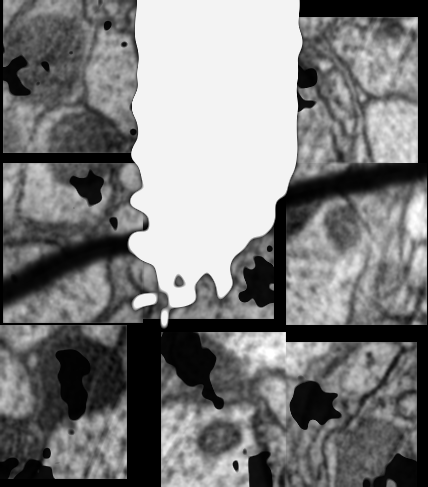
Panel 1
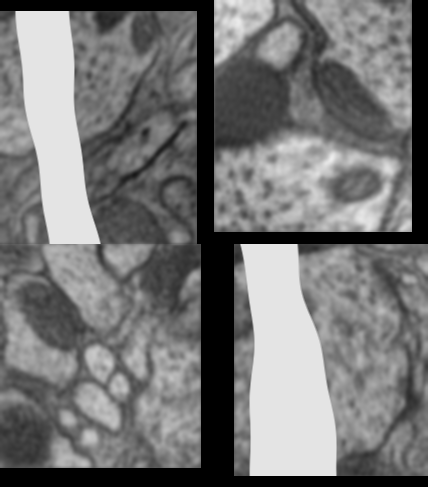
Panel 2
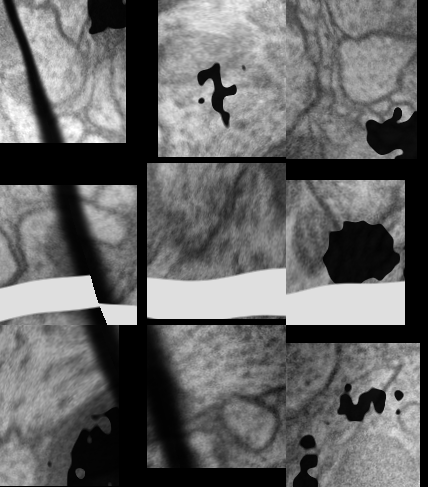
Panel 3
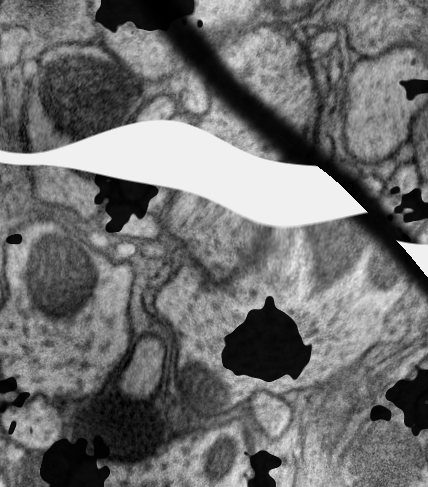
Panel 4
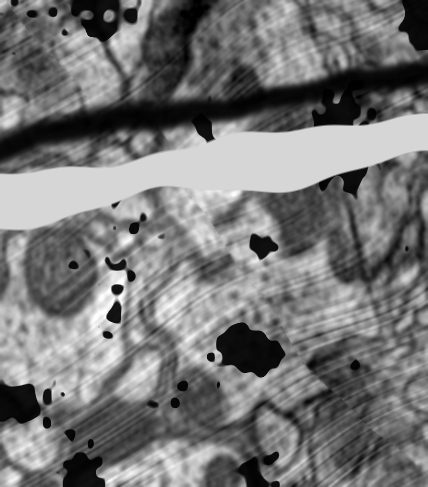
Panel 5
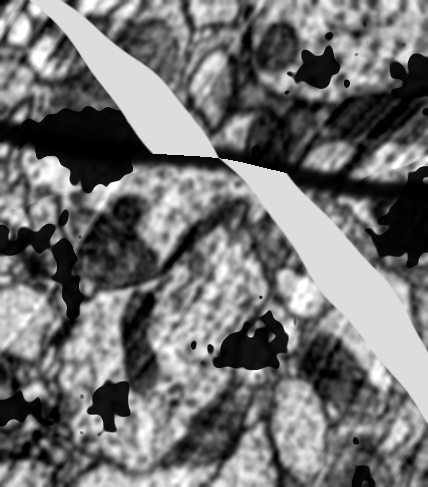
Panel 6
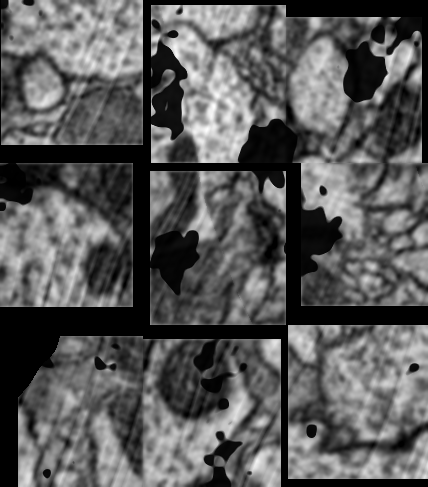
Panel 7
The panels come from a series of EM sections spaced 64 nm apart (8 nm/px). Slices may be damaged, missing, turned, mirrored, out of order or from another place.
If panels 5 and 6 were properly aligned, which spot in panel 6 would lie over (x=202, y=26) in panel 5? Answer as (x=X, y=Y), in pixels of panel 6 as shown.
(x=164, y=440)

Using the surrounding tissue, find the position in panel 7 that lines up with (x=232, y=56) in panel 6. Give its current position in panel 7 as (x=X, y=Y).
(x=20, y=100)

